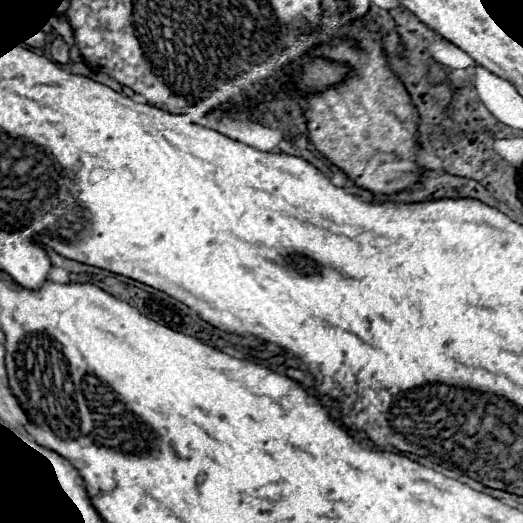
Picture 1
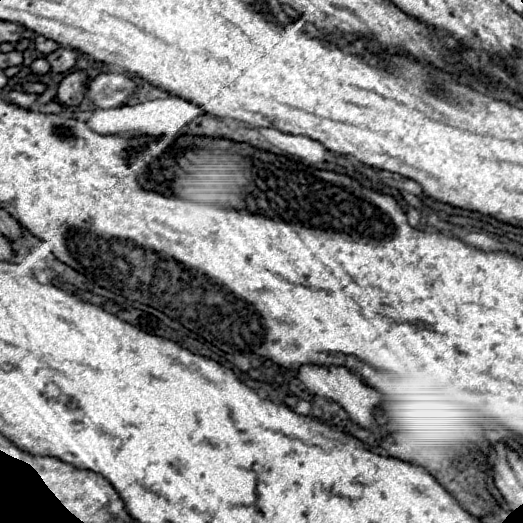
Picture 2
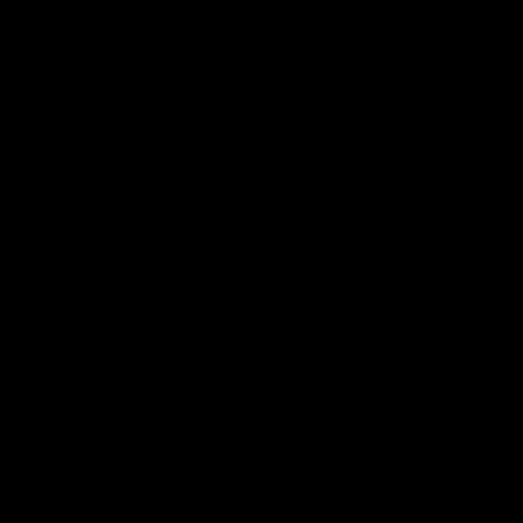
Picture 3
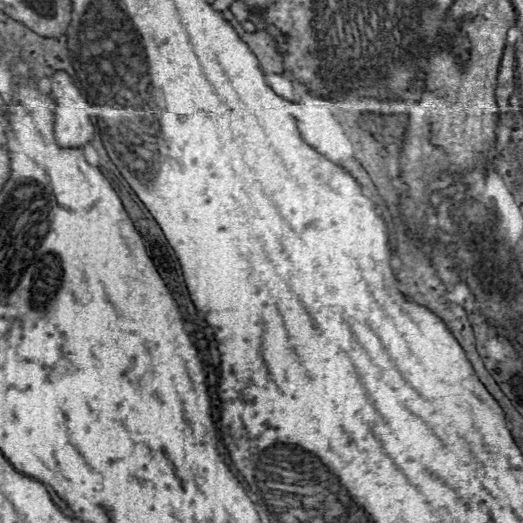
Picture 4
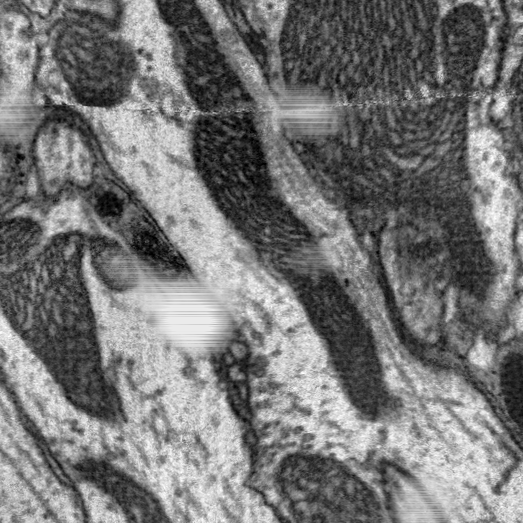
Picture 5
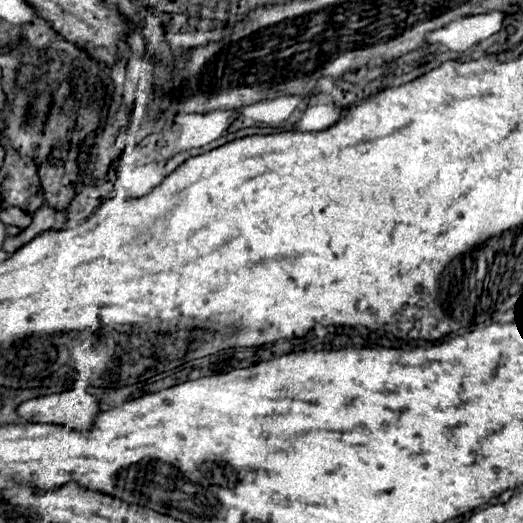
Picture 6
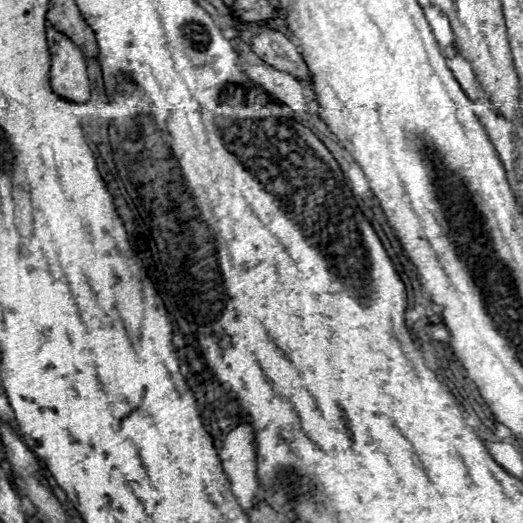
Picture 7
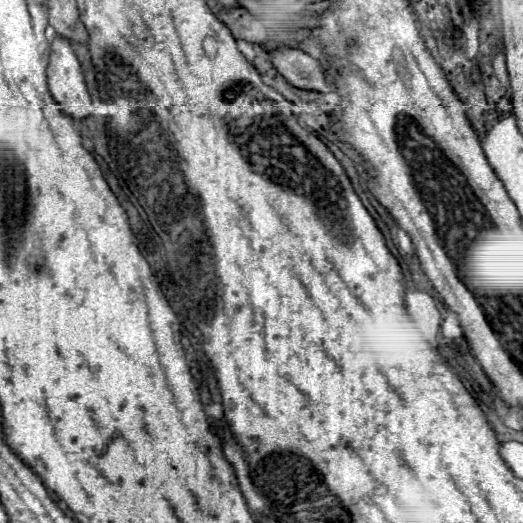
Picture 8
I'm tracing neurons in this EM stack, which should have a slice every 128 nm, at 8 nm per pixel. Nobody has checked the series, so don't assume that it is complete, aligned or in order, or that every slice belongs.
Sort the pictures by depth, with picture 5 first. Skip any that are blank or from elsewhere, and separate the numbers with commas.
5, 1, 4, 6, 8, 7, 2

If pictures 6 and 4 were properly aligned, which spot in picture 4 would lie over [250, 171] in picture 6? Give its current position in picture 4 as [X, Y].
[349, 236]

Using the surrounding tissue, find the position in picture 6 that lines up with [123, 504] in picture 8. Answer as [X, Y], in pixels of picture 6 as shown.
[474, 457]

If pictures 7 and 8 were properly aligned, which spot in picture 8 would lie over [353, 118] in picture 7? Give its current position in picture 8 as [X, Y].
[350, 117]

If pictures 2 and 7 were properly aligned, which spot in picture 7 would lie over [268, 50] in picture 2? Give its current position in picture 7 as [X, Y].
[409, 107]

